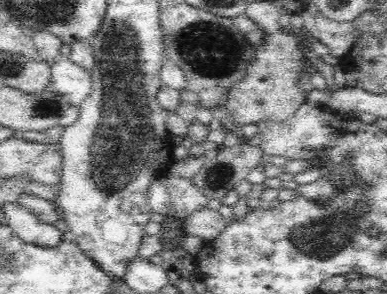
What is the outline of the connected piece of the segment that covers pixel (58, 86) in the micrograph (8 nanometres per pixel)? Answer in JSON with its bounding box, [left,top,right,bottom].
[47,50,91,106]

